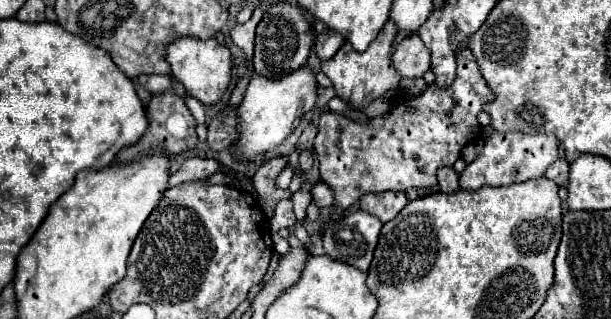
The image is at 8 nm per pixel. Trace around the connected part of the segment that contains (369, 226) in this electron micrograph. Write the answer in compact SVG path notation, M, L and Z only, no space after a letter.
M353 211L345 219L335 221L325 229L325 253L335 261L353 265L359 271L367 271L381 225L383 223L377 217L365 211Z

